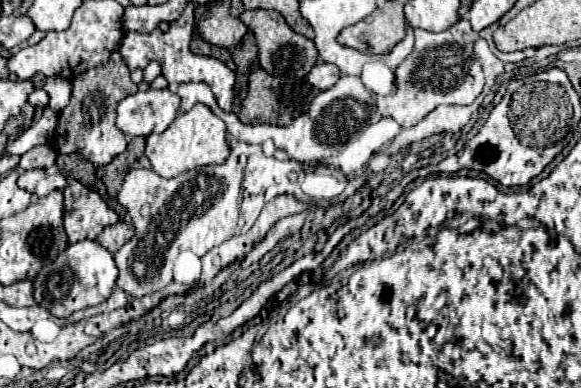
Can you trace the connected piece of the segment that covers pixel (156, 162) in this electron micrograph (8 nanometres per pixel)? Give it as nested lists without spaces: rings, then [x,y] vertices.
[[[203,103],[193,105],[187,113],[179,113],[175,121],[161,135],[155,133],[149,135],[145,145],[145,157],[151,161],[153,171],[161,177],[175,177],[195,167],[223,163],[227,155],[229,155],[229,145],[225,139],[225,125]]]

